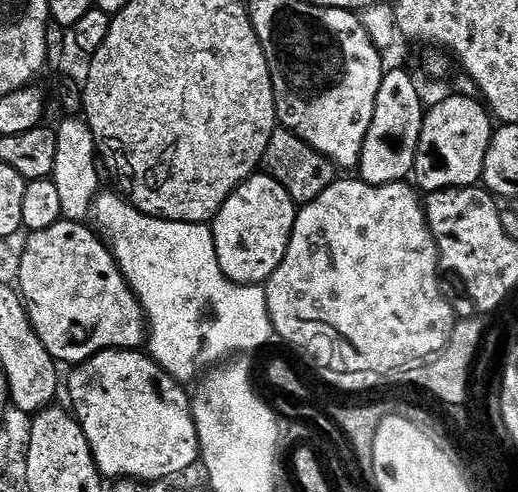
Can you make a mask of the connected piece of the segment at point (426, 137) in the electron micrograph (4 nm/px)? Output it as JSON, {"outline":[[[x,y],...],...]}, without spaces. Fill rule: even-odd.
{"outline":[[[476,96],[473,97],[445,97],[434,109],[426,112],[411,174],[422,194],[467,189],[481,181],[495,121],[488,108]]]}

